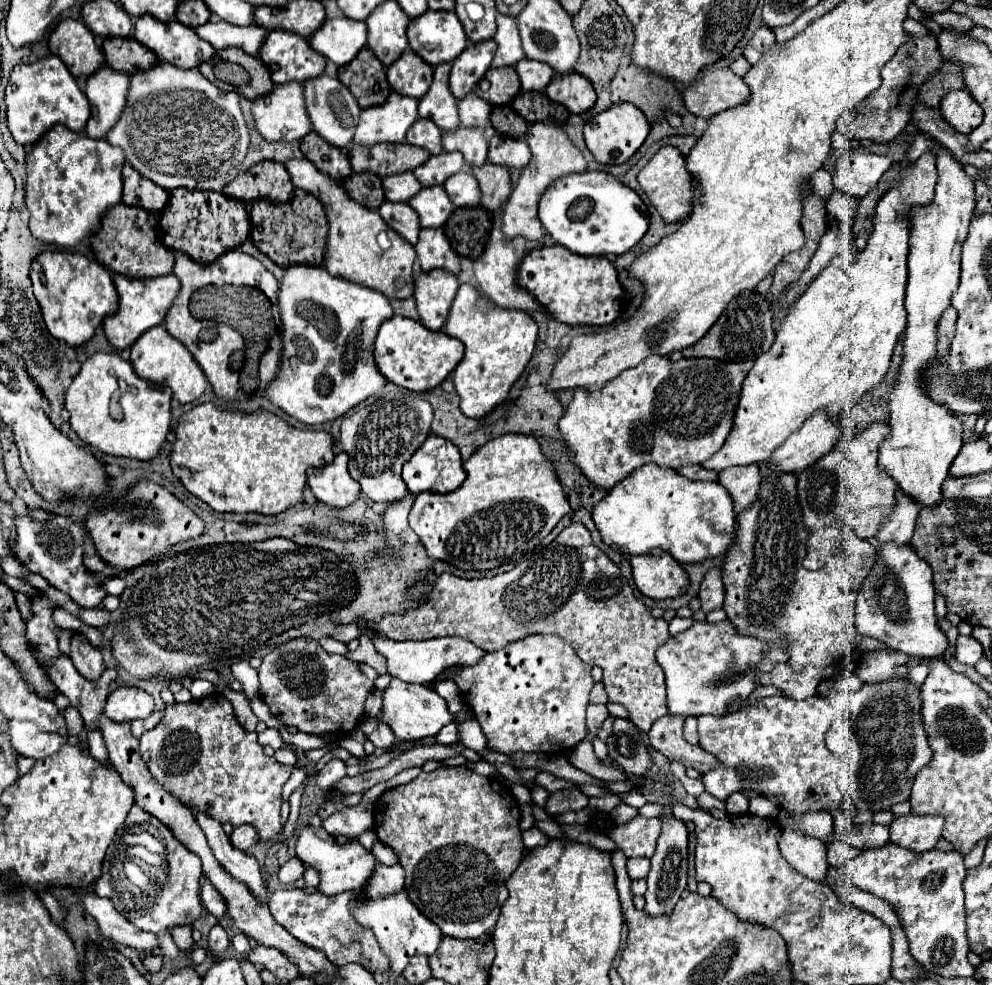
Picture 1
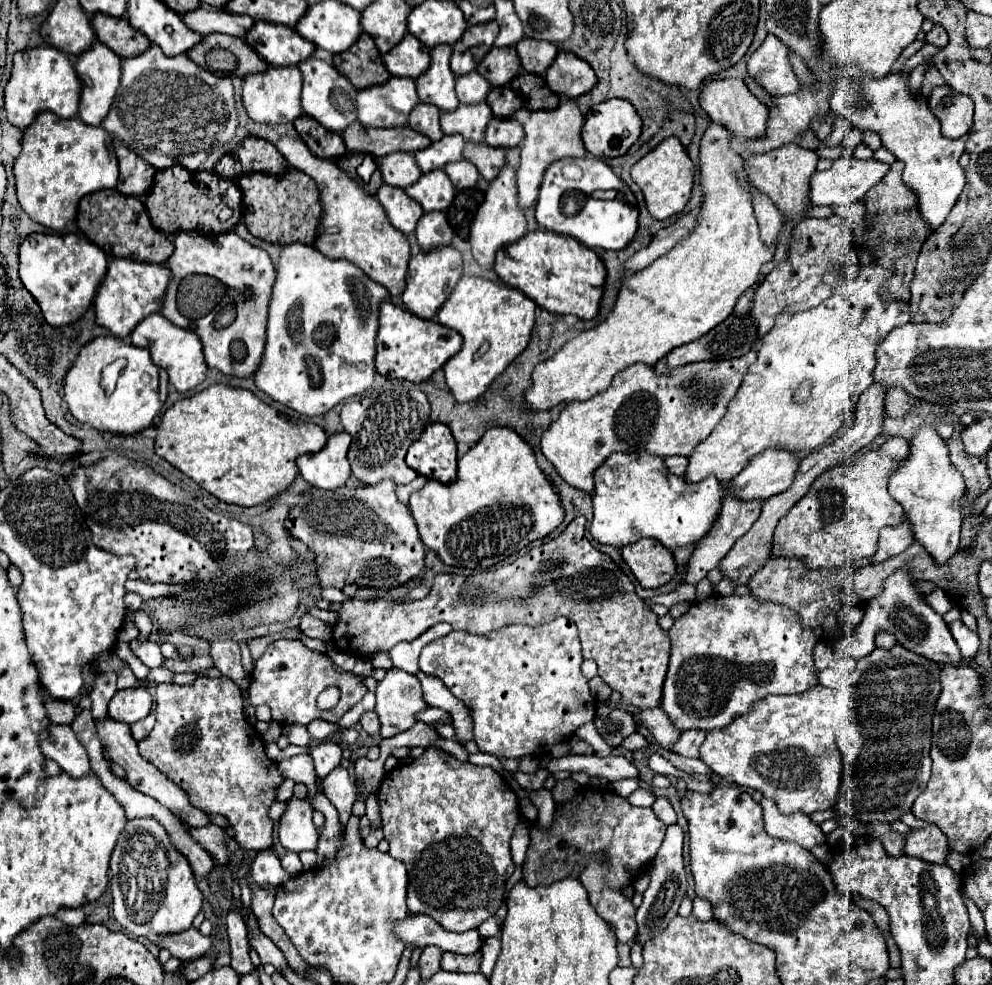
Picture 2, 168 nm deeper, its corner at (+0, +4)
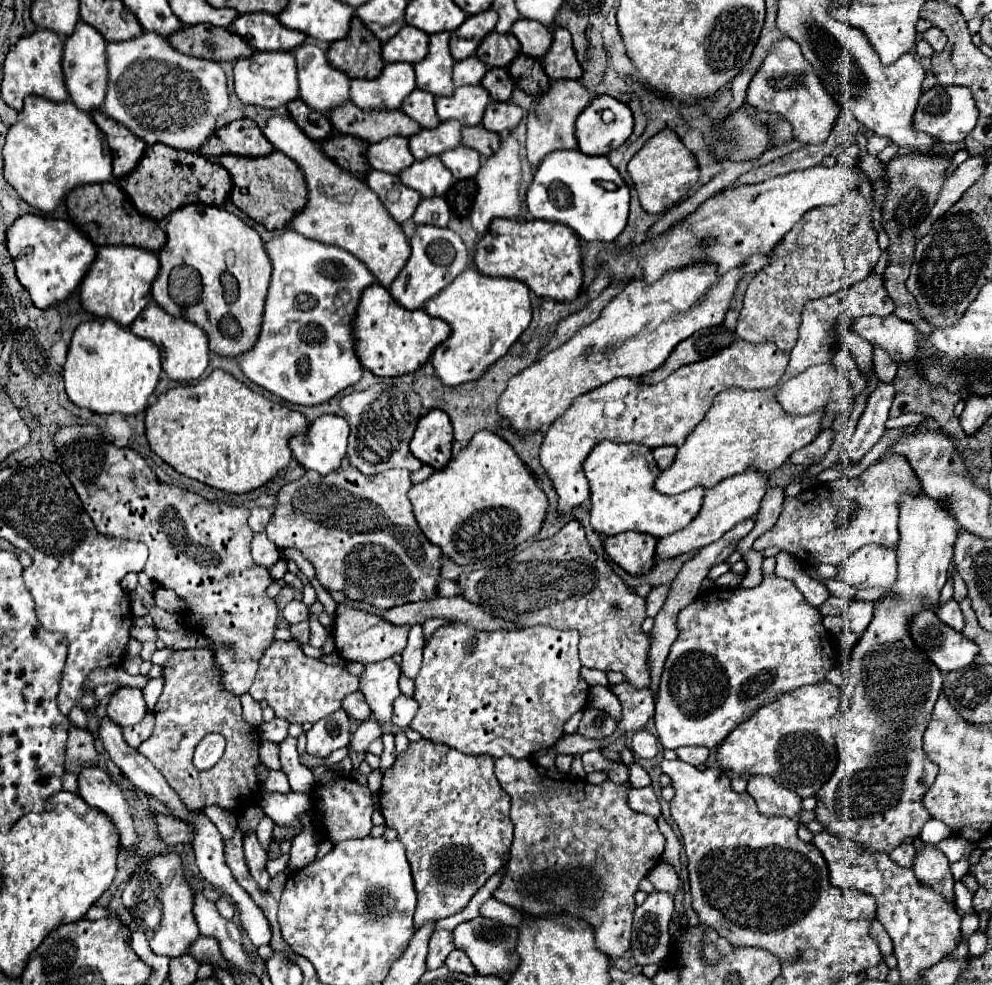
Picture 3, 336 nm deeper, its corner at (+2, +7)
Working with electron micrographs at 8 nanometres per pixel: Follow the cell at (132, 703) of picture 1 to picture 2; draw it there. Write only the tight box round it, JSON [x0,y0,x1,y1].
[109,687,151,725]

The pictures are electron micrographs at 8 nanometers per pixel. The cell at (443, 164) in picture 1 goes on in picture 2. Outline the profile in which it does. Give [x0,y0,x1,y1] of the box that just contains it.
[415,135,465,173]

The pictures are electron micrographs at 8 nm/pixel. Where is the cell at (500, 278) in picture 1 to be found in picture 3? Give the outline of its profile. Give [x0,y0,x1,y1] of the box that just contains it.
[470,132,521,236]

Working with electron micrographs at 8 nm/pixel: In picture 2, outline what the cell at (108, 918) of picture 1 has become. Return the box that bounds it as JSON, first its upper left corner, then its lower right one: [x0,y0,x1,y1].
[159,929,211,961]

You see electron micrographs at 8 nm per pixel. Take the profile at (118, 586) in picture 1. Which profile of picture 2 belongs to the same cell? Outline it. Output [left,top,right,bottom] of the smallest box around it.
[125,579,171,599]

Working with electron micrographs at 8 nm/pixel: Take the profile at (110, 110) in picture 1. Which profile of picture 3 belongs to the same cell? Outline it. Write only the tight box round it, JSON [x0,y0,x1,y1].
[63,20,107,112]

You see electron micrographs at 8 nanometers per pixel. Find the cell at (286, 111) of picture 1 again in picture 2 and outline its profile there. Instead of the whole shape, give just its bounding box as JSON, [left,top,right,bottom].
[243,67,303,123]

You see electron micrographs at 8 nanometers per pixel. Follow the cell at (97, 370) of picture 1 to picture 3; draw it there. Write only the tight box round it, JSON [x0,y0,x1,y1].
[63,318,161,414]

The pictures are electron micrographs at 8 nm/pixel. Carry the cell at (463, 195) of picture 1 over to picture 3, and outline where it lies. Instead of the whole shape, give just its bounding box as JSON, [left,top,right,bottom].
[439,144,481,178]

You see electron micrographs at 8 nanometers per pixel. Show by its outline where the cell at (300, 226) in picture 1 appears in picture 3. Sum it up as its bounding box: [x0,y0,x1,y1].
[219,150,307,230]

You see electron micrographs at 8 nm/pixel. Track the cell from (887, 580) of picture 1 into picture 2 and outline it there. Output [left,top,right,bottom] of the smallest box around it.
[835,569,959,663]

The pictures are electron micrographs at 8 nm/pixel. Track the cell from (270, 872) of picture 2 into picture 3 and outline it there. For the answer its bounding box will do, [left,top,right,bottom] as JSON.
[257,816,273,850]

